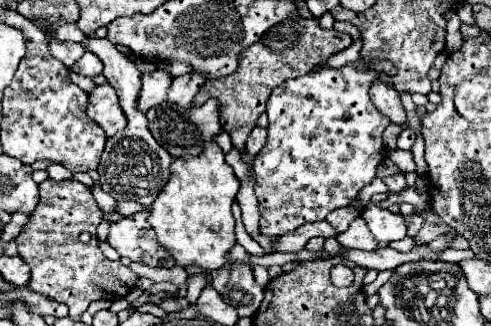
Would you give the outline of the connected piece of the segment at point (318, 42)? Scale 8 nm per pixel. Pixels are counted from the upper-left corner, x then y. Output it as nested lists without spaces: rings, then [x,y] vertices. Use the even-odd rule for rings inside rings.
[[[285,19],[279,25],[273,25],[255,45],[247,47],[239,55],[239,67],[235,73],[207,79],[201,91],[197,93],[193,105],[201,105],[203,101],[215,97],[219,101],[219,121],[221,127],[231,135],[231,141],[241,147],[245,145],[247,135],[257,125],[261,113],[265,113],[267,97],[271,91],[281,85],[289,77],[307,75],[313,67],[325,63],[331,55],[347,49],[353,39],[347,33],[339,33],[335,29],[321,29],[319,19]]]

